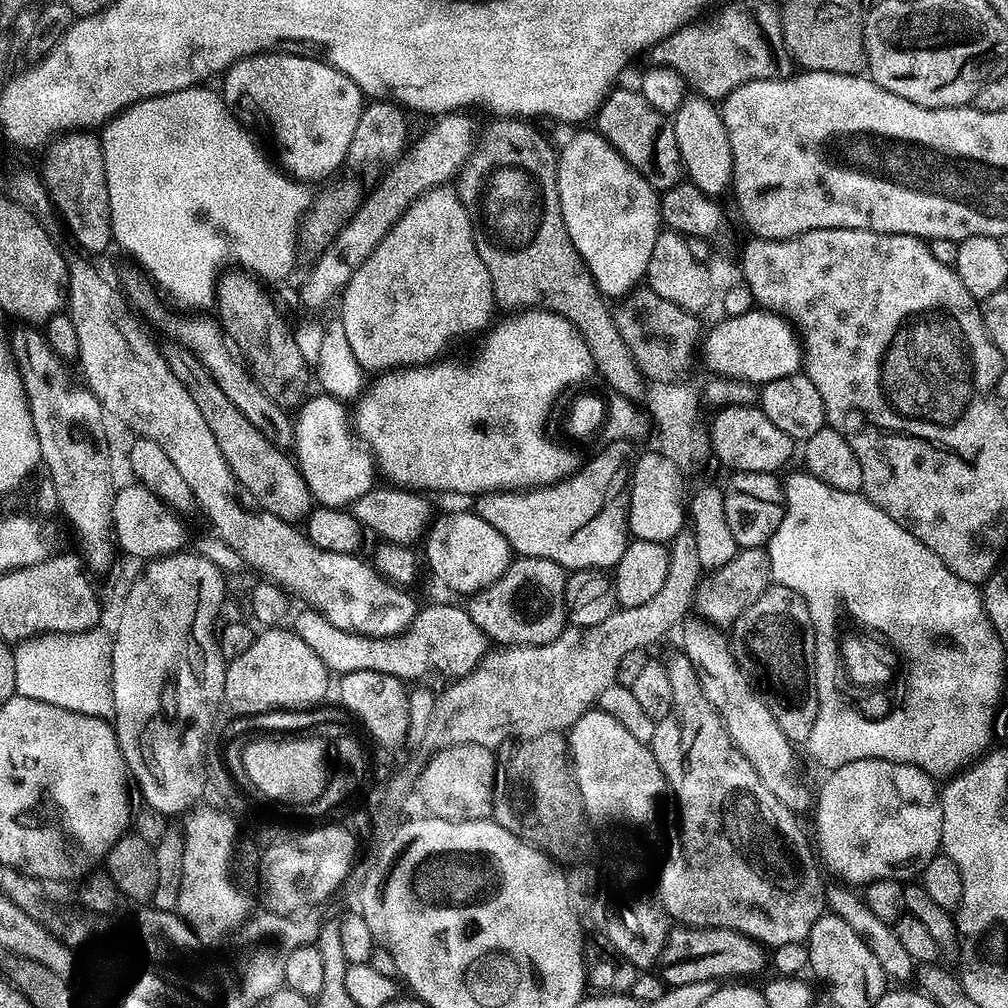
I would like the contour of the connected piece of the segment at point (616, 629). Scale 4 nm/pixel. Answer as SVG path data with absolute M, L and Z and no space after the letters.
M684 527L672 539L668 557L670 566L666 574L666 582L662 590L658 590L658 594L650 598L650 602L633 608L620 608L610 613L605 620L600 620L597 624L588 624L585 628L565 627L564 632L558 634L558 638L554 638L548 644L500 646L495 649L497 652L485 651L474 670L453 679L452 685L444 693L439 693L430 726L427 727L426 736L418 747L421 757L433 756L436 752L441 752L443 748L450 746L467 744L496 750L503 740L508 740L511 736L527 738L538 732L547 732L555 725L552 723L556 720L556 699L560 699L561 725L559 724L559 727L564 730L571 729L572 725L578 722L578 718L582 718L582 714L586 714L599 701L602 690L616 683L618 666L622 666L622 658L626 658L630 650L647 649L648 644L662 639L676 623L679 625L689 615L688 607L689 610L693 607L696 590L700 587L702 579L702 569L698 562L698 542L694 542L691 527Z

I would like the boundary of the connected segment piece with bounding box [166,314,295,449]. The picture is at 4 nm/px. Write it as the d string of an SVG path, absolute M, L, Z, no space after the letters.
M172 316L166 324L166 330L173 339L190 348L192 355L199 358L204 369L214 378L215 384L230 402L234 403L242 415L264 437L277 447L287 449L295 441L295 429L293 421L285 407L281 406L272 397L268 397L255 381L245 363L233 352L231 345L219 325L217 317L210 316Z

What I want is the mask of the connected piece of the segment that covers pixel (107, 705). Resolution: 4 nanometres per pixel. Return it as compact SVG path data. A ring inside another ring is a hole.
M97 626L87 632L45 632L19 641L12 653L15 695L111 721L116 715L112 693L114 636L111 631L103 632L102 629Z

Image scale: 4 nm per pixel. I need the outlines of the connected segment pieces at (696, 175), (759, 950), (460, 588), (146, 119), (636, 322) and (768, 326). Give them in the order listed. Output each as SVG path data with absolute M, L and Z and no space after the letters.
M688 94L671 121L687 179L706 195L720 198L723 192L729 191L732 183L732 151L721 109L702 95Z
M676 926L669 931L664 953L660 956L658 975L669 986L699 980L724 982L729 978L748 978L744 976L752 976L755 972L762 971L764 964L766 968L765 949L740 932L729 928Z
M472 510L458 513L449 524L439 520L431 525L423 545L424 552L428 555L428 564L432 567L433 574L440 579L438 581L458 593L475 594L502 578L514 559L514 553L506 538L502 538L494 526L482 522L482 518L478 518Z
M197 86L197 87L195 87L195 88L183 88L183 90L181 90L181 91L180 91L180 92L170 92L170 93L168 93L168 95L167 95L167 96L152 96L152 97L150 97L150 98L149 98L149 99L148 99L148 100L140 100L140 101L139 101L139 102L137 102L137 103L136 103L136 104L131 104L131 105L130 105L130 106L129 106L129 108L125 108L125 109L124 109L124 111L123 111L123 112L121 112L121 113L120 113L120 115L118 115L118 116L113 116L113 117L112 117L112 119L111 119L111 120L109 120L109 121L108 121L108 123L107 123L107 124L105 124L105 125L103 125L103 128L102 128L102 135L101 135L101 136L100 136L100 145L101 145L101 146L102 146L102 150L103 150L103 151L104 151L104 169L105 169L105 170L106 170L106 186L107 186L107 187L108 187L108 205L109 205L109 206L110 206L110 222L111 222L111 223L112 223L112 238L113 238L113 241L115 241L115 243L116 243L116 244L117 244L117 245L118 245L118 244L119 244L119 243L120 243L120 244L121 244L121 246L122 246L122 247L124 247L124 248L125 248L125 250L126 250L126 251L128 251L128 252L129 252L129 254L130 254L130 255L132 255L132 256L133 256L133 258L134 258L134 259L136 259L136 260L138 260L138 261L139 261L139 262L140 262L140 263L141 263L141 264L142 264L142 265L143 265L143 266L142 266L142 265L140 265L140 266L141 266L141 267L142 267L142 268L143 268L143 269L144 269L144 270L145 270L145 271L146 271L146 272L147 272L147 273L148 273L148 274L149 274L149 272L150 272L150 273L151 273L151 274L152 274L152 275L153 275L153 276L154 276L154 277L155 277L155 278L156 278L156 280L157 280L157 282L158 282L158 283L160 283L160 284L161 284L161 286L162 286L162 287L164 287L164 288L165 288L165 290L166 290L166 291L168 291L168 292L169 292L169 294L170 294L170 295L172 295L172 296L174 296L174 297L175 297L175 298L176 298L176 299L178 299L178 300L182 300L182 301L183 301L183 302L184 302L184 303L186 303L186 304L208 304L208 305L211 305L211 304L212 304L212 303L213 303L213 300L214 300L214 293L215 293L215 290L216 290L216 284L217 284L217 277L218 277L218 271L219 271L219 270L220 270L220 269L221 269L221 268L222 268L222 267L223 267L223 265L222 265L222 266L221 266L221 264L222 264L222 262L223 262L223 260L224 260L224 258L225 258L225 257L226 257L226 256L227 256L227 255L228 255L228 256L229 256L229 258L230 258L230 259L232 259L232 260L238 260L238 261L239 261L239 262L240 262L240 263L242 263L242 264L240 264L240 263L238 263L238 264L239 264L239 265L242 265L242 266L243 266L243 267L244 267L244 268L245 268L245 269L248 269L248 270L251 270L251 271L252 271L252 272L253 272L253 273L255 273L255 275L256 275L256 276L257 276L257 277L260 277L260 278L265 278L265 277L264 277L264 276L288 276L288 275L290 275L290 274L291 274L291 272L292 272L292 262L293 262L293 261L294 261L294 260L295 260L295 258L296 258L296 228L297 228L297 232L298 232L298 227L299 227L299 226L300 226L300 225L301 225L301 222L302 222L302 215L303 215L303 214L304 214L304 213L305 213L305 210L306 210L306 207L307 207L307 206L308 206L308 205L309 205L309 202L310 202L310 199L309 199L309 200L308 200L308 196L307 196L307 194L306 194L306 193L304 193L304 188L305 188L305 185L304 185L304 184L303 184L303 183L300 183L300 182L297 182L297 181L296 181L296 180L295 180L295 179L293 179L293 177L291 177L291 176L289 176L289 175L287 175L287 174L285 174L285 173L284 173L284 172L283 172L283 171L281 171L281 169L280 169L280 168L279 168L279 167L276 167L276 166L274 166L274 164L273 164L273 168L272 168L272 164L271 164L271 162L270 162L270 161L268 161L268 160L267 160L267 158L266 158L266 157L264 157L264 156L260 156L260 148L259 148L259 146L258 146L258 145L256 145L256 144L255 144L255 142L254 142L254 141L252 141L252 140L251 140L251 138L250 138L250 137L248 137L248 136L244 136L244 132L243 132L243 130L242 130L242 129L240 129L240 128L228 128L228 122L229 122L229 120L230 120L230 118L232 118L232 112L231 112L231 109L230 109L230 108L229 108L229 107L228 107L228 105L227 105L227 104L225 104L225 102L224 102L224 98L223 98L223 95L221 95L221 93L220 93L220 92L219 92L219 91L216 91L216 92L211 92L211 90L210 90L210 89L208 89L208 86Z
M647 286L637 287L615 305L612 320L622 334L622 342L630 350L638 370L645 381L652 378L667 379L678 370L687 369L692 363L692 351L697 351L702 340L702 328L695 315L678 306L674 302L666 302L654 290Z
M753 310L742 314L741 316L729 316L721 319L721 324L716 324L712 329L707 329L706 335L702 340L702 352L704 348L704 364L712 371L712 374L716 376L728 376L731 380L744 380L746 383L753 386L763 386L768 384L771 380L777 380L778 378L786 378L787 376L795 376L801 371L802 368L802 346L798 341L797 335L790 324L783 317L776 315L773 312L765 312L763 310Z

